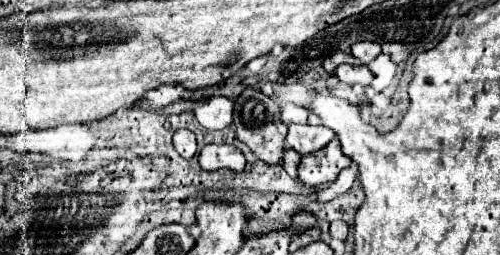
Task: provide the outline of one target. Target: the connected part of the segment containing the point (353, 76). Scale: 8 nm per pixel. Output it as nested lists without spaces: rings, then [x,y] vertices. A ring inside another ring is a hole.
[[[339,65],[335,69],[335,75],[343,81],[343,83],[359,83],[359,85],[371,85],[373,81],[373,73],[365,67],[365,65]]]

